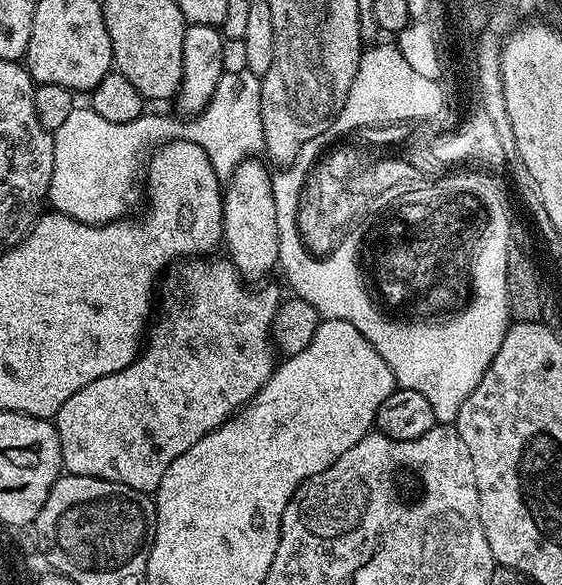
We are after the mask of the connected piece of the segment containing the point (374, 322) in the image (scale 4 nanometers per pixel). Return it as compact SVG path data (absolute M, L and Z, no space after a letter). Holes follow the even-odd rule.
M377 43L364 50L362 59L367 65L375 65L375 77L363 77L363 69L357 69L357 75L354 76L353 84L349 89L349 98L355 100L355 117L347 117L347 113L338 113L338 115L332 120L327 129L319 136L314 136L313 139L309 139L308 143L305 143L305 147L301 149L292 165L280 168L279 174L276 172L272 176L272 191L273 199L276 200L277 209L277 235L279 236L279 262L278 268L283 269L283 273L287 276L287 281L291 284L291 293L296 298L304 300L305 303L311 304L319 312L320 318L332 321L333 319L341 319L345 323L353 323L353 327L357 327L357 331L361 331L361 335L365 335L365 339L369 339L369 343L373 343L373 347L377 351L377 355L381 355L381 359L385 359L385 363L389 363L389 371L393 371L395 376L395 383L398 388L412 389L417 391L420 395L425 395L425 399L429 399L429 403L433 407L433 415L436 422L440 425L451 425L457 419L457 411L461 411L461 403L465 403L465 399L469 399L469 395L473 391L473 387L477 387L477 383L481 383L481 379L485 375L485 371L489 367L489 363L493 363L493 355L497 355L497 351L501 347L501 339L505 339L509 328L509 322L512 320L510 311L510 303L506 293L506 265L507 256L510 253L510 227L507 223L500 223L493 227L493 232L487 236L487 242L484 243L483 249L479 249L479 258L475 261L475 285L471 285L471 277L467 271L463 271L459 267L459 261L465 253L465 249L469 249L469 243L473 237L467 237L467 235L477 235L479 227L485 227L487 221L485 221L485 213L481 211L481 207L469 207L469 205L453 205L457 203L455 199L457 197L447 197L447 195L459 195L459 189L491 189L491 185L487 185L487 181L479 181L479 177L459 177L459 181L443 181L443 185L435 185L435 189L427 189L427 193L419 193L413 191L409 194L409 200L403 201L403 205L398 205L396 209L391 209L391 213L377 219L371 229L365 231L363 243L357 250L357 256L359 256L359 277L351 270L351 257L352 254L348 250L343 251L331 251L328 252L328 257L323 257L318 261L313 254L307 250L308 246L305 241L296 241L295 224L292 224L292 214L295 213L295 192L301 186L306 186L309 170L316 164L317 159L315 156L319 156L326 150L330 140L335 136L335 133L341 133L345 129L350 129L352 125L363 124L366 121L383 121L390 120L395 117L406 117L425 115L427 113L437 112L437 103L439 103L439 93L444 89L444 86L439 82L431 79L426 79L417 74L417 71L413 69L406 62L405 57L401 55L401 51L396 44L383 45L384 43ZM471 287L477 287L475 293L475 303L472 307L467 307L469 303L469 295L467 293L473 293Z

